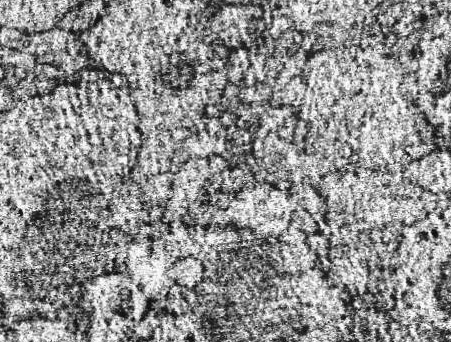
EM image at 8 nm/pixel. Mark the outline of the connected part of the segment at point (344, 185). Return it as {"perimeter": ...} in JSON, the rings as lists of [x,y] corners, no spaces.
{"perimeter":[[[377,44],[373,50],[335,46],[311,52],[299,70],[299,78],[305,84],[299,112],[309,122],[301,174],[303,182],[315,188],[327,202],[327,226],[321,226],[321,232],[327,238],[329,278],[335,288],[349,296],[365,292],[377,296],[377,302],[389,310],[393,308],[391,274],[395,270],[399,230],[405,224],[417,222],[433,206],[433,194],[405,178],[405,166],[431,148],[431,132],[425,128],[415,104],[405,100],[401,88],[405,68],[385,44]]]}

